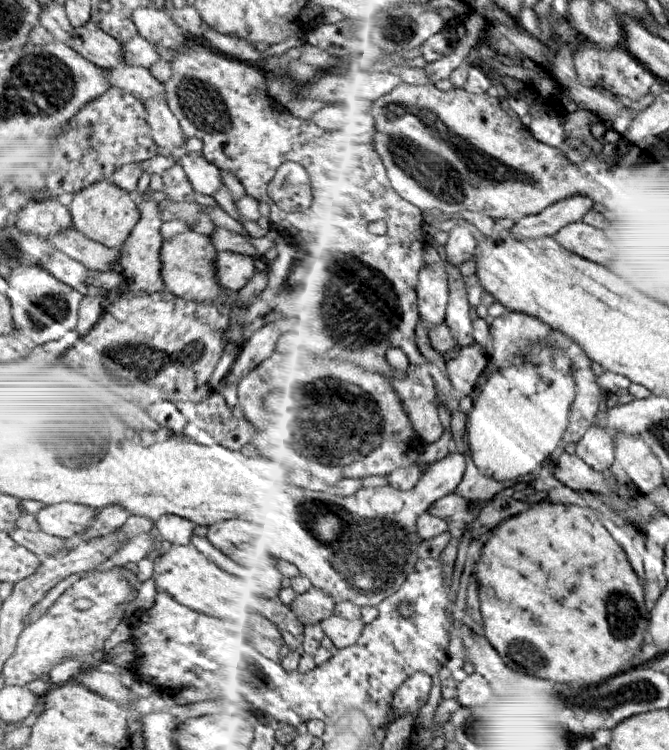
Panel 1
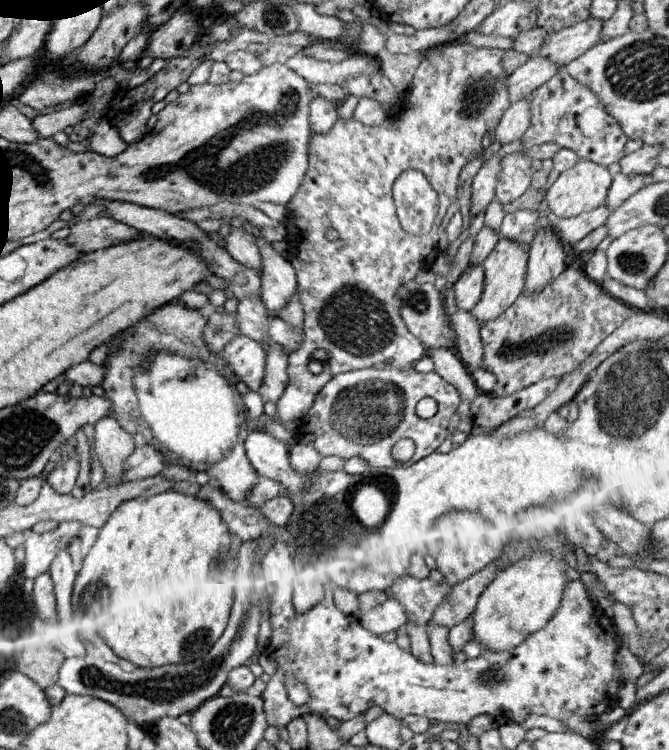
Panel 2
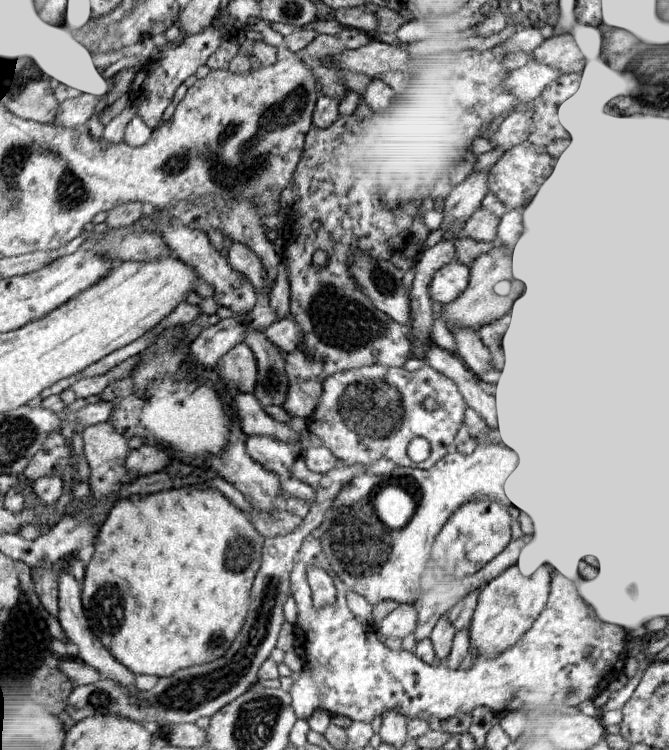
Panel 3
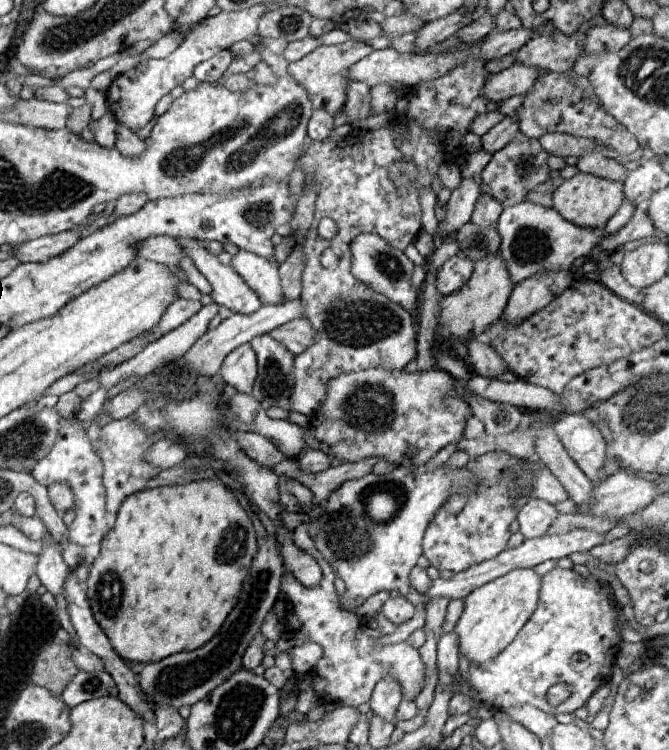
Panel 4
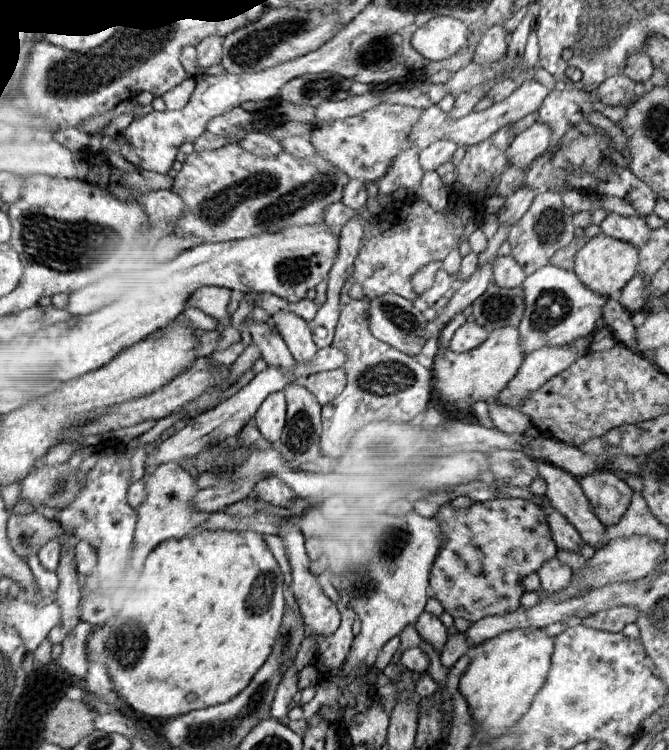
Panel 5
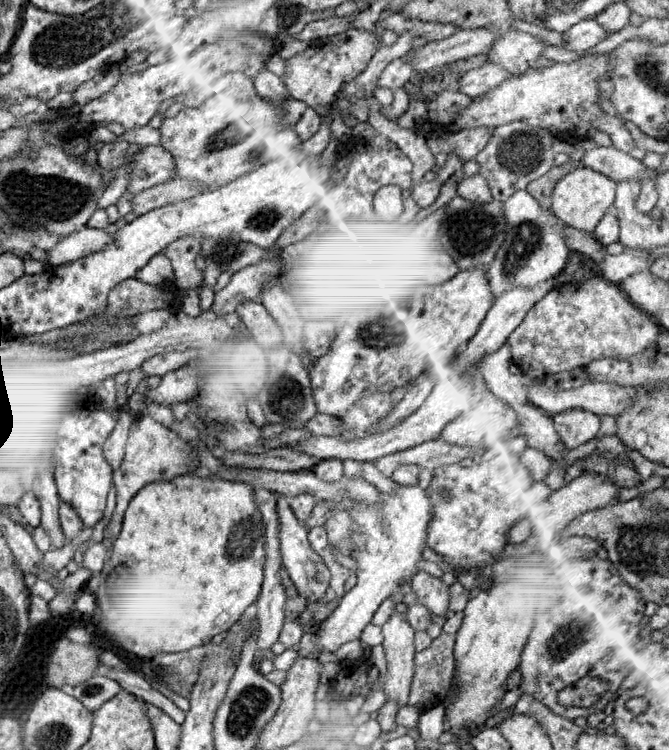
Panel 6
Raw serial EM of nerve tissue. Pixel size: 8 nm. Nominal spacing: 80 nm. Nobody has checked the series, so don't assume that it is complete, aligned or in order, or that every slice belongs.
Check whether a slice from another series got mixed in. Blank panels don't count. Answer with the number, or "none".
none

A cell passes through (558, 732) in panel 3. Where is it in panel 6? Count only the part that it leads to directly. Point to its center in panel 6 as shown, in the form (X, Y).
(597, 749)

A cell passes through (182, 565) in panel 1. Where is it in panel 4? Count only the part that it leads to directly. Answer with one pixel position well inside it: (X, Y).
(494, 614)

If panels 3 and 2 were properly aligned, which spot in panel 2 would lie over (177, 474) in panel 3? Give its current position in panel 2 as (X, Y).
(179, 472)

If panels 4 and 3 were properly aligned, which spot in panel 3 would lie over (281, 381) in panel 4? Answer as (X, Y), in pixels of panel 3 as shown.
(280, 381)

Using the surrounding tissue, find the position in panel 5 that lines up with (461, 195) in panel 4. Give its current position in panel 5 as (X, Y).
(486, 264)

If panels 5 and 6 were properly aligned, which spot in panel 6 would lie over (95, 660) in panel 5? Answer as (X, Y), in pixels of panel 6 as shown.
(88, 608)

